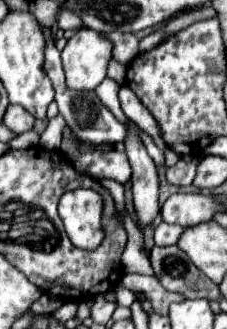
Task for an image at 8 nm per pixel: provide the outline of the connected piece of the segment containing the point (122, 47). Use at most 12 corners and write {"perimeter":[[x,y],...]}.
{"perimeter":[[100,33],[112,43],[112,59],[128,65],[138,51],[132,33]]}

